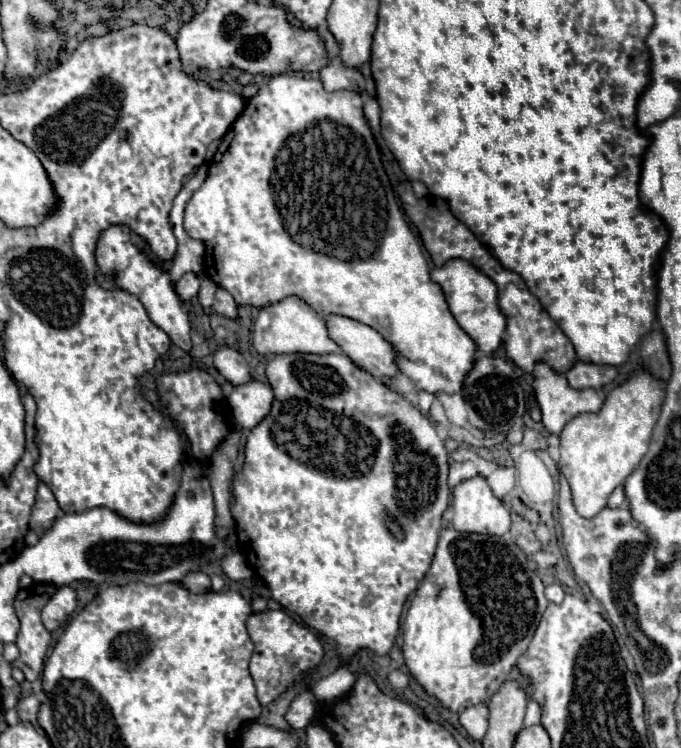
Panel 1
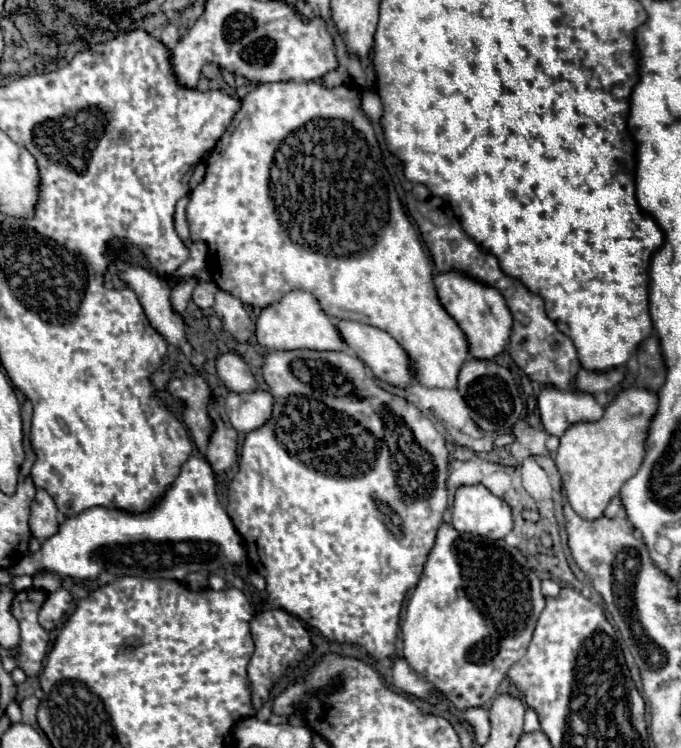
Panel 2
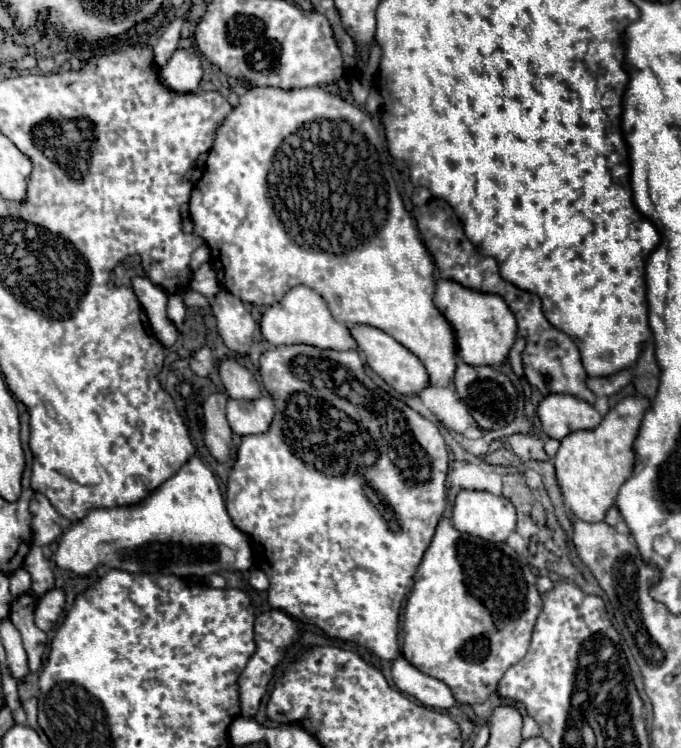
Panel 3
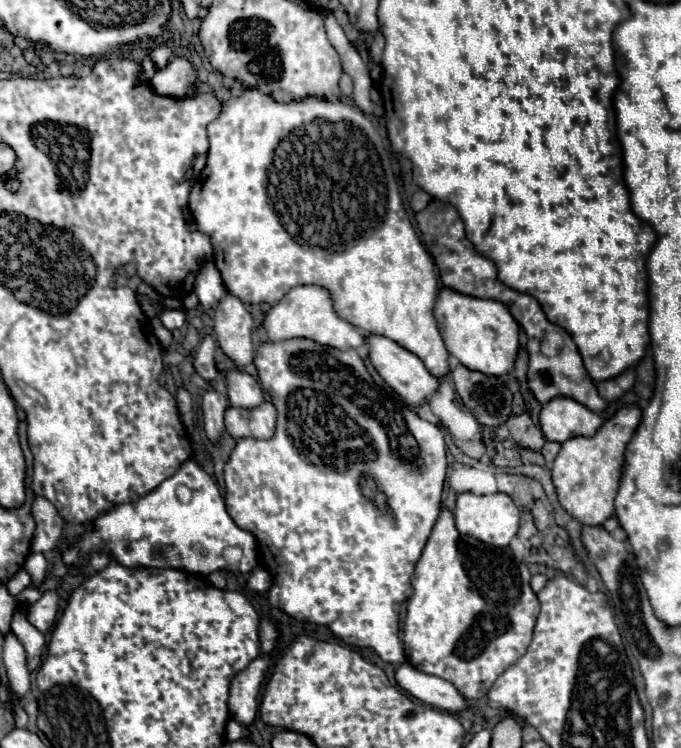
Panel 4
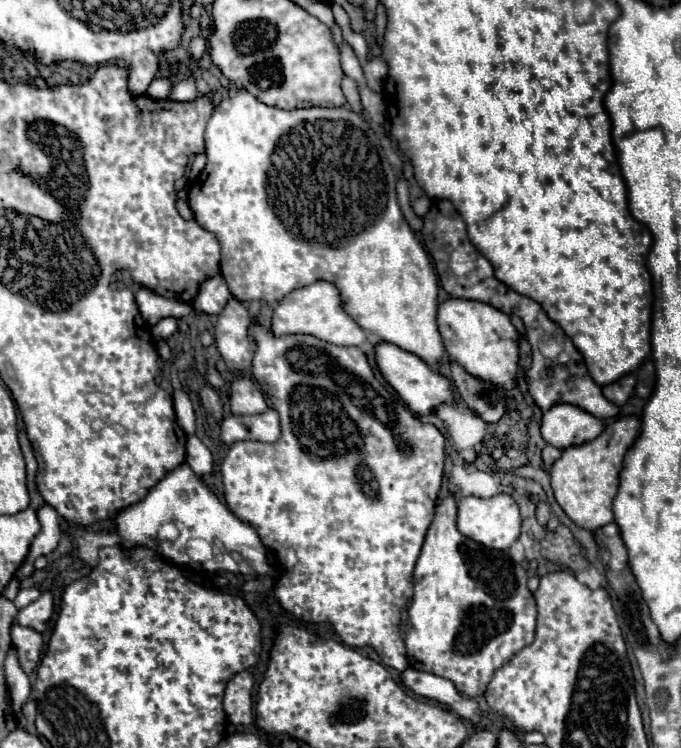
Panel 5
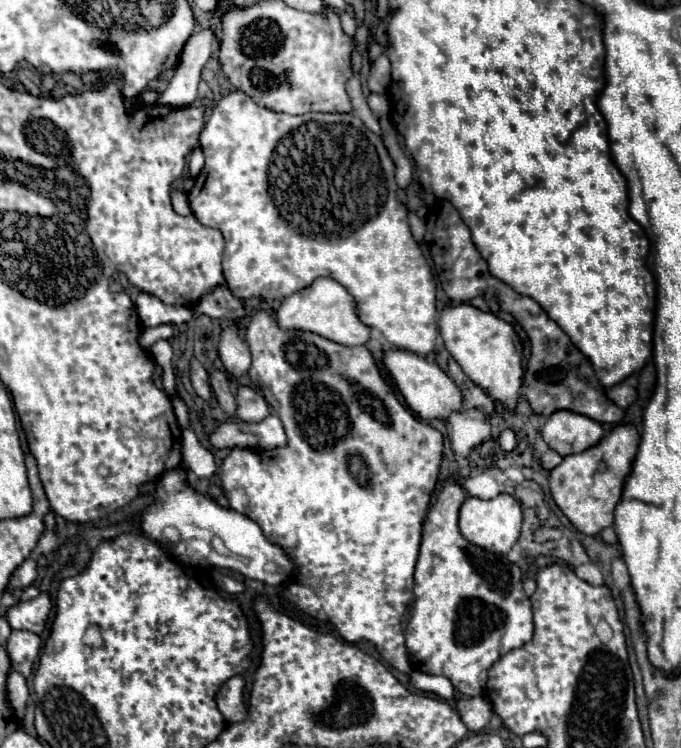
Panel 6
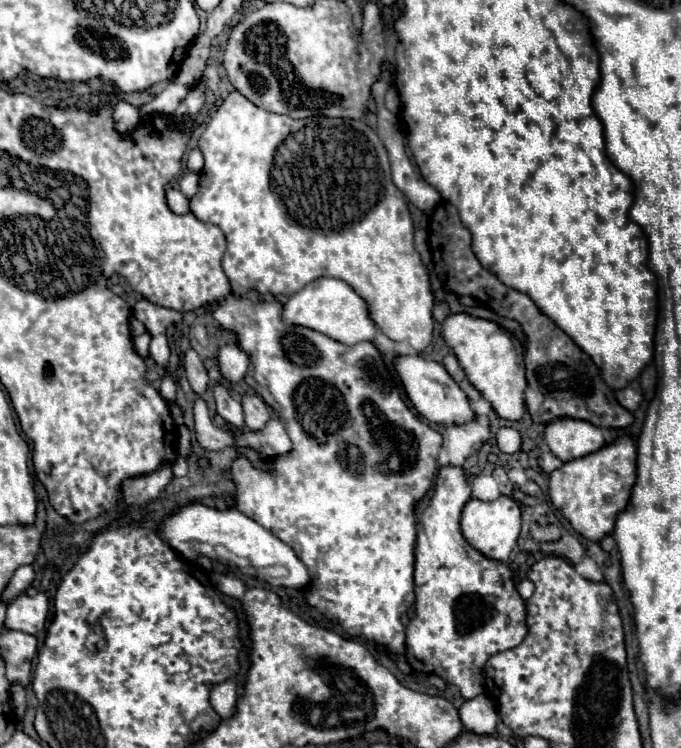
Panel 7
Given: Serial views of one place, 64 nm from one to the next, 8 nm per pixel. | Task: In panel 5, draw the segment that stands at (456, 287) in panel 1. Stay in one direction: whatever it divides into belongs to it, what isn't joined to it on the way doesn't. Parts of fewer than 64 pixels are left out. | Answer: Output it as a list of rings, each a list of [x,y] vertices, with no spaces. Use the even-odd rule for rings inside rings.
[[[450,298],[438,306],[438,330],[446,352],[468,374],[480,376],[502,390],[516,386],[518,374],[518,332],[508,316],[484,302]]]

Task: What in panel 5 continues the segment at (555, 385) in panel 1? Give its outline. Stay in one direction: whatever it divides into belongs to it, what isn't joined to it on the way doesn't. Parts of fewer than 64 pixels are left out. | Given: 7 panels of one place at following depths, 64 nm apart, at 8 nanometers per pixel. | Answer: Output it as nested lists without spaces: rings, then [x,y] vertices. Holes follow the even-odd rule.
[[[556,404],[542,418],[542,438],[558,450],[594,440],[604,430],[602,422],[572,404]]]

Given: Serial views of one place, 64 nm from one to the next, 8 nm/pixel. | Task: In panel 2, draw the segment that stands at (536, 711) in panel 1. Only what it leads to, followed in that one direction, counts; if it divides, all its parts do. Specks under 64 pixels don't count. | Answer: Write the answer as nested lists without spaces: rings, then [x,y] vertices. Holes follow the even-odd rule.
[[[532,708],[526,710],[526,716],[524,716],[524,732],[536,732],[540,730],[540,722],[538,722],[538,716]]]

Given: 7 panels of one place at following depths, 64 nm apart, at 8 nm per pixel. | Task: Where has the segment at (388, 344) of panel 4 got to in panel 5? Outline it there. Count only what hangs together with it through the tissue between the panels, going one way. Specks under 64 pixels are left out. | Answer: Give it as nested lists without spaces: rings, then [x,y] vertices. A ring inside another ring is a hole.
[[[382,342],[382,344],[376,346],[376,362],[378,362],[378,368],[380,368],[382,376],[390,382],[390,386],[398,392],[398,396],[408,404],[408,408],[412,412],[416,412],[420,416],[434,414],[438,404],[454,398],[450,380],[446,376],[442,376],[436,368],[428,366],[424,360],[420,360],[412,352],[406,352],[402,348],[394,346],[394,344]]]

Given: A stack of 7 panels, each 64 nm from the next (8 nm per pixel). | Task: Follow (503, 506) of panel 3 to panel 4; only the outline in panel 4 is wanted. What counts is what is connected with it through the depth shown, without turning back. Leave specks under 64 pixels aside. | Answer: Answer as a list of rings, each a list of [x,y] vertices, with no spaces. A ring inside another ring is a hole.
[[[470,492],[460,494],[456,500],[454,518],[460,534],[472,536],[484,544],[492,544],[498,548],[508,546],[520,528],[520,512],[508,494],[490,494],[490,496],[478,496]]]

